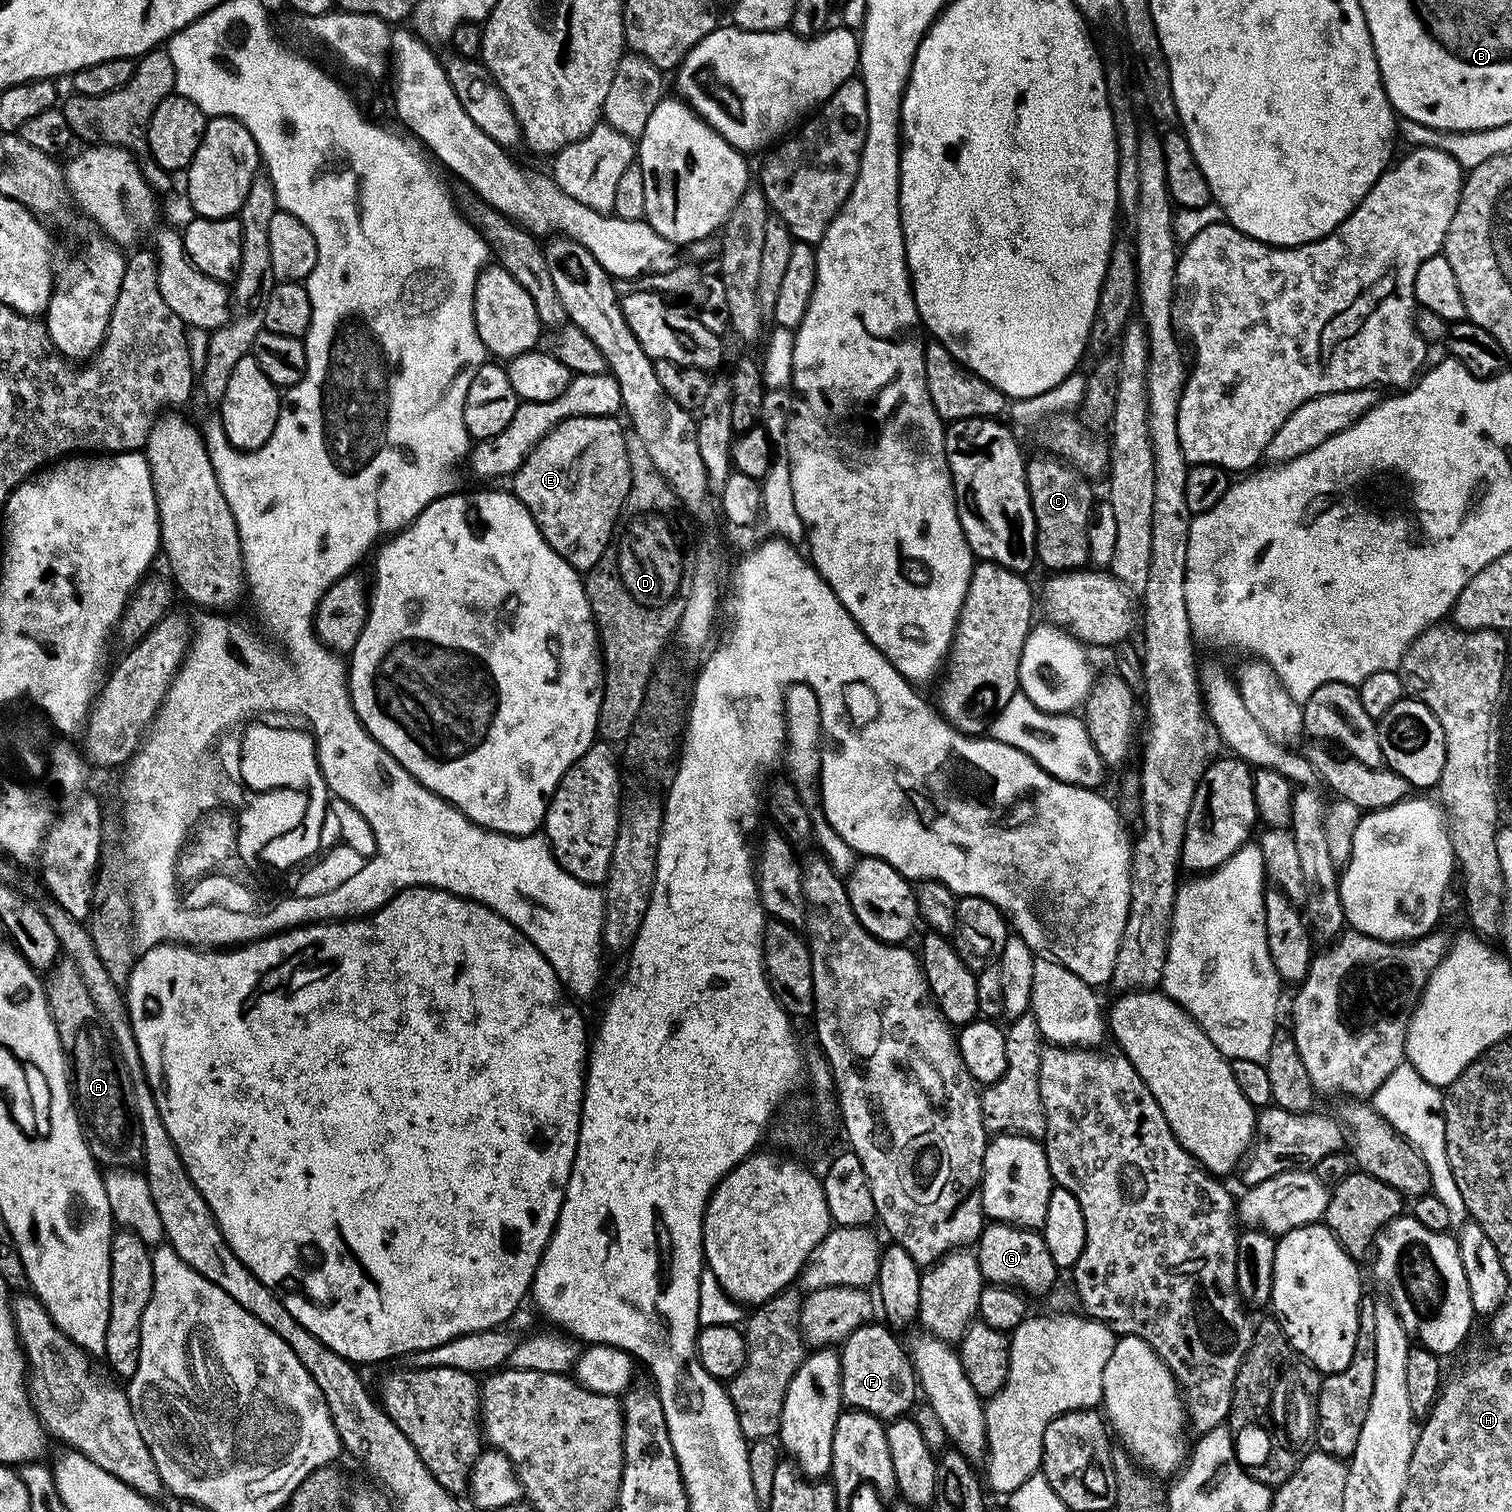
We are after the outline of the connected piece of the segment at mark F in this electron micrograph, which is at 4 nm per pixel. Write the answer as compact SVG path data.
M869 1322L854 1330L839 1349L840 1395L849 1409L868 1412L881 1422L891 1422L907 1417L913 1411L918 1381L909 1349L900 1345L896 1337L899 1335L887 1323L876 1323Z

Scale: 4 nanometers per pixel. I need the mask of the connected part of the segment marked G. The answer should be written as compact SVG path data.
M992 1222L980 1235L974 1251L980 1272L988 1284L1000 1284L1003 1288L1014 1288L1025 1294L1048 1294L1057 1283L1058 1270L1054 1258L1050 1258L1050 1250L1046 1250L1046 1242L1039 1231Z

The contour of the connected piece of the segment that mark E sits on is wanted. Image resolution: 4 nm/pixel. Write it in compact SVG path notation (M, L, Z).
M575 416L569 420L562 421L558 426L554 426L544 435L536 445L532 448L532 453L522 462L522 466L511 477L510 491L512 495L518 497L526 506L526 510L534 518L534 522L539 526L540 533L546 538L546 542L556 553L562 557L565 562L575 568L577 572L586 574L598 562L598 558L602 558L602 554L606 550L608 541L611 540L616 522L620 518L620 511L626 502L626 494L630 490L632 483L630 482L630 458L628 450L630 440L624 437L624 428L619 424L616 416Z

